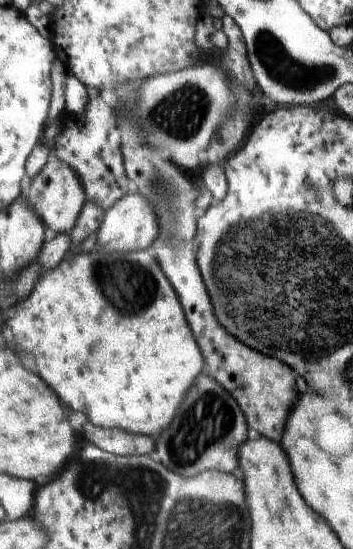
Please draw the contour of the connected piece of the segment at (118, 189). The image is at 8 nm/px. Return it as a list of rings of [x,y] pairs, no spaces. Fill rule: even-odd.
[[[86,87],[86,90],[87,103],[81,114],[76,115],[66,109],[60,114],[61,119],[65,118],[63,120],[65,132],[59,138],[57,150],[53,154],[78,173],[87,192],[86,200],[94,202],[106,211],[129,194],[132,191],[132,185],[124,169],[120,134],[111,104],[96,88]]]

